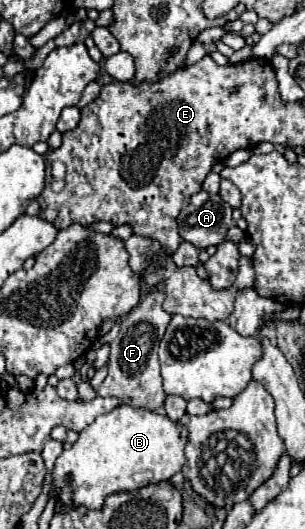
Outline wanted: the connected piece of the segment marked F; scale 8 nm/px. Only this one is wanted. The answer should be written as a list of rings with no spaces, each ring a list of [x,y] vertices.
[[[164,288],[158,292],[150,292],[132,312],[120,322],[120,332],[116,340],[110,344],[110,362],[108,362],[108,376],[104,378],[98,394],[116,398],[120,406],[134,406],[144,410],[158,410],[164,404],[164,390],[160,378],[160,364],[158,364],[158,344],[164,336],[166,326],[170,324],[170,314],[162,310],[164,302]]]

